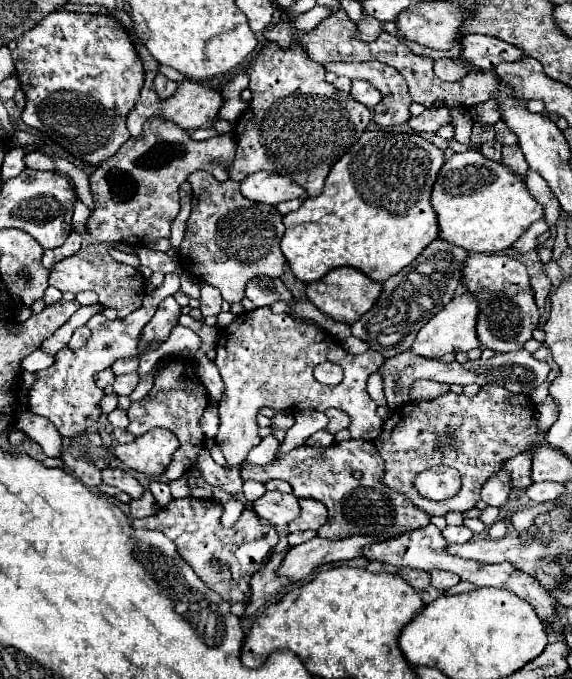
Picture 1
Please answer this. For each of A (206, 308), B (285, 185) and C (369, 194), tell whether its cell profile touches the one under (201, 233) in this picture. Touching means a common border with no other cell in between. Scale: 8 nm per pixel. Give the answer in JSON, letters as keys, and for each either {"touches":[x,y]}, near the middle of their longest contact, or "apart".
{"A":{"touches":[215,287]},"B":{"touches":[253,200]},"C":{"touches":[281,240]}}

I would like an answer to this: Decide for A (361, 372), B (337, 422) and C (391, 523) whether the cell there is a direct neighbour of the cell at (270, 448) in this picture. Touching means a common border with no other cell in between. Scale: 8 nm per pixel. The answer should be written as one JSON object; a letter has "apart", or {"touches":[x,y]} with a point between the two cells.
{"A":{"touches":[251,449]},"B":"apart","C":{"touches":[259,464]}}

